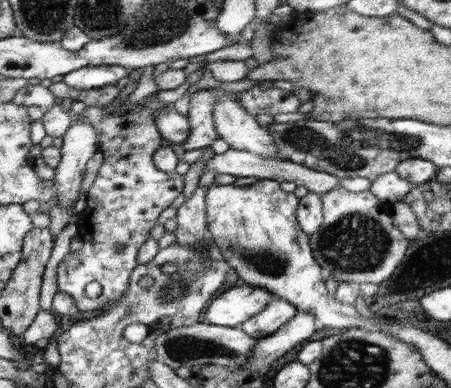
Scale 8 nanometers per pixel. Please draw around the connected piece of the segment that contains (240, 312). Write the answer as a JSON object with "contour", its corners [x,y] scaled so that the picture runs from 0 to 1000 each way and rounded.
{"contour":[[[510,735],[468,778],[446,825],[479,840],[532,843],[539,830],[583,804],[610,765],[610,758],[583,742]]]}

